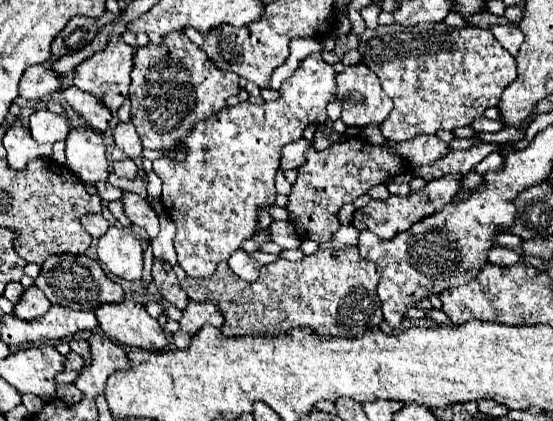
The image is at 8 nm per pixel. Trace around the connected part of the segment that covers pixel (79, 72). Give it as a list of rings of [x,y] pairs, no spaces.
[[[113,36],[109,38],[105,50],[93,54],[91,58],[83,60],[77,68],[75,68],[75,78],[73,84],[85,92],[95,94],[101,102],[105,102],[105,106],[109,106],[111,112],[117,112],[119,106],[123,104],[123,100],[129,94],[129,84],[131,84],[131,70],[133,70],[133,48],[129,44],[123,42],[121,36]]]

